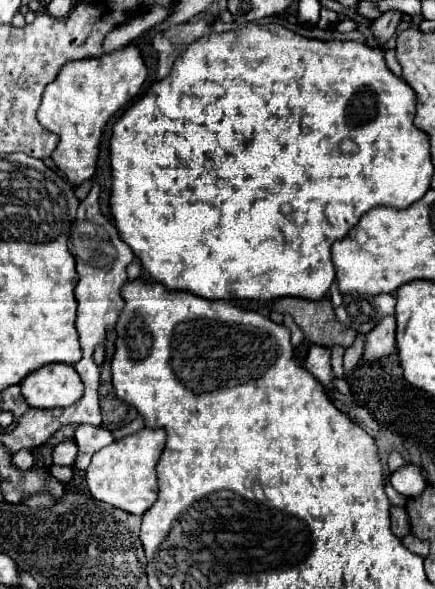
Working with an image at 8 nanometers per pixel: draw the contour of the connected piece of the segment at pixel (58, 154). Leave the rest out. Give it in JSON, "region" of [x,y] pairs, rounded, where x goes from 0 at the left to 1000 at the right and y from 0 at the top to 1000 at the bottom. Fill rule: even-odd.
{"region":[[[287,78],[228,98],[159,105],[103,149],[85,200],[103,221],[136,231],[136,244],[117,268],[149,292],[163,312],[177,316],[214,299],[228,265],[232,228],[246,204],[324,156],[333,132],[338,115],[329,109],[324,88],[310,78]]]}

